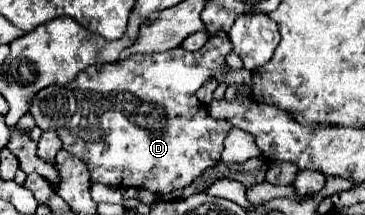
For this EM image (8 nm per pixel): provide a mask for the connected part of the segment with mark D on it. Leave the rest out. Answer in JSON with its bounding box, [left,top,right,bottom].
[29,30,253,196]

